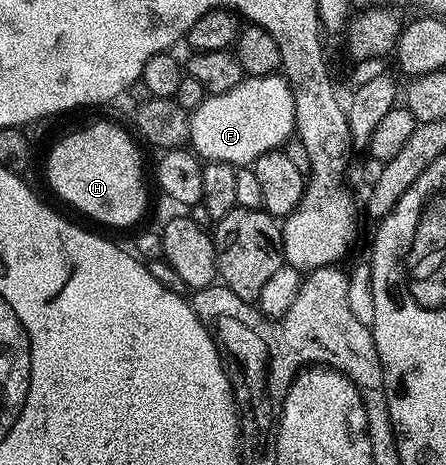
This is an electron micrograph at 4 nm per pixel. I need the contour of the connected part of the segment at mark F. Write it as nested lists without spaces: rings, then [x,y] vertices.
[[[273,74],[268,76],[246,76],[243,77],[241,82],[226,92],[217,92],[207,95],[205,100],[202,100],[200,105],[193,109],[190,119],[190,133],[189,141],[191,149],[195,152],[195,155],[200,157],[203,161],[209,163],[224,163],[233,164],[236,168],[253,165],[254,160],[260,156],[260,154],[268,153],[279,149],[281,144],[289,135],[292,136],[294,132],[294,94],[293,89],[289,85],[289,81],[283,75]]]

